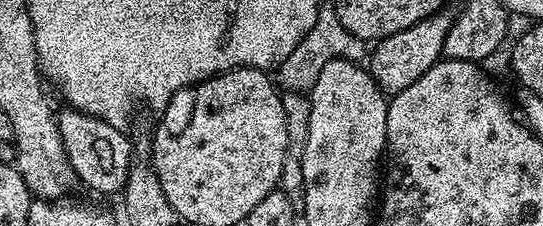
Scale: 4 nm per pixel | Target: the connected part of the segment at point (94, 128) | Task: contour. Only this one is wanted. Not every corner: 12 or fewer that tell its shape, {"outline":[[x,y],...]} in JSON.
{"outline":[[64,106],[56,121],[77,181],[119,193],[129,133]]}

